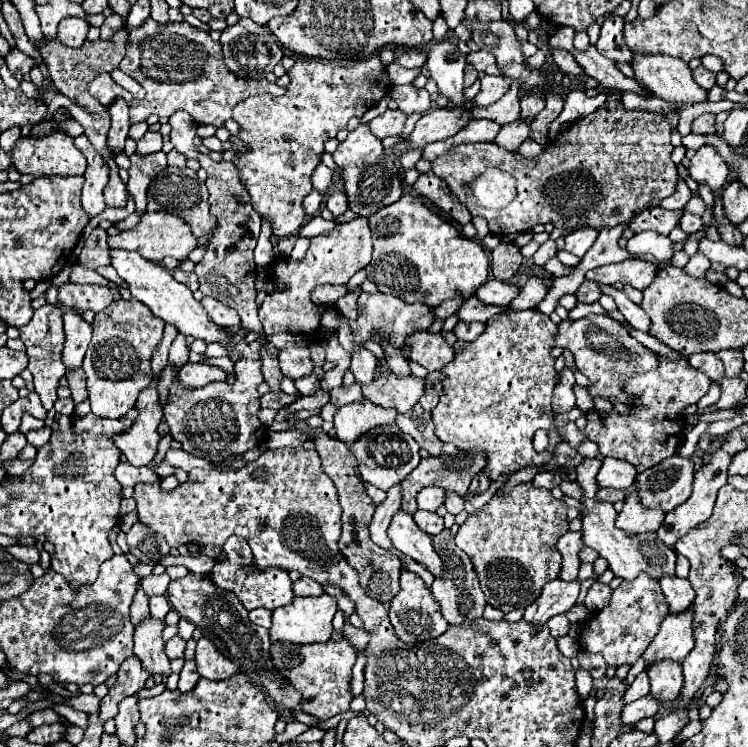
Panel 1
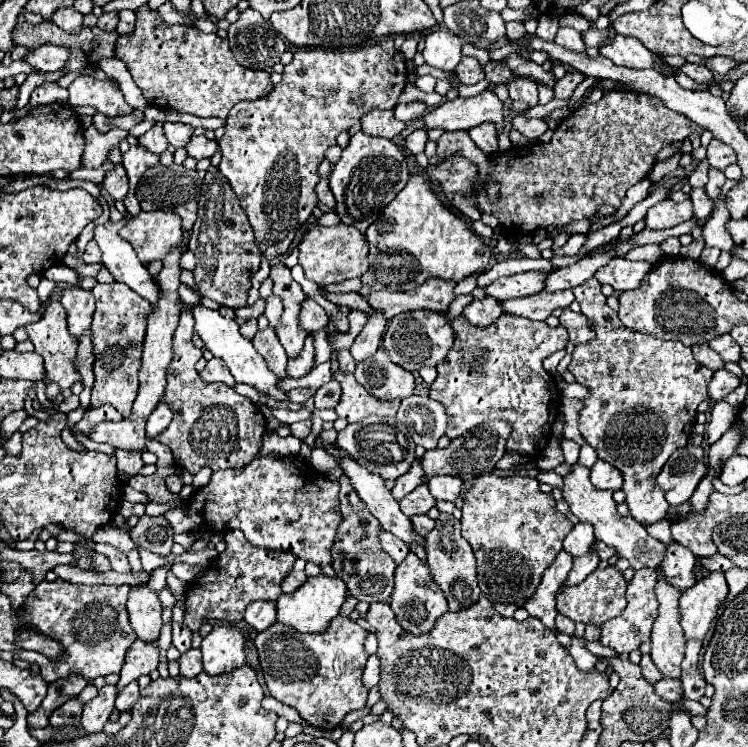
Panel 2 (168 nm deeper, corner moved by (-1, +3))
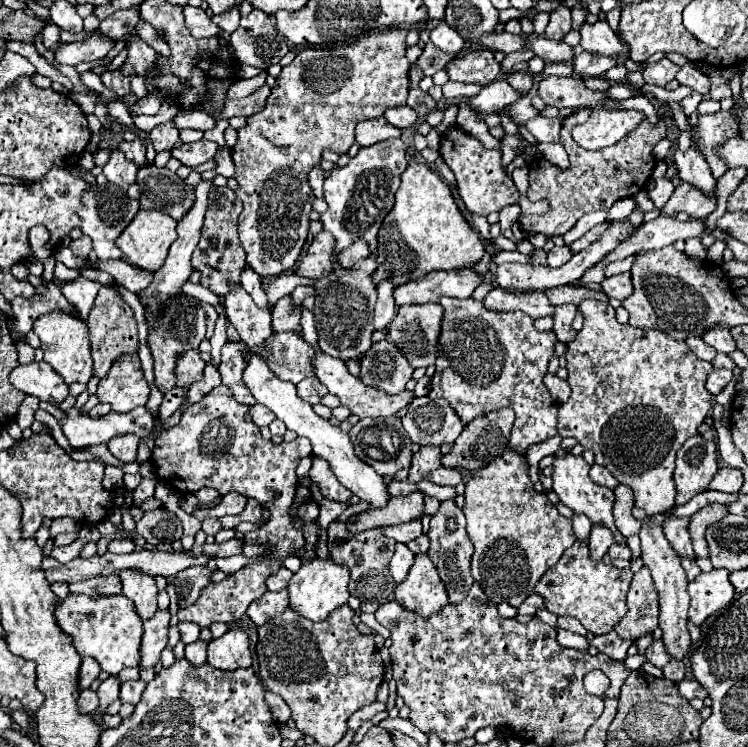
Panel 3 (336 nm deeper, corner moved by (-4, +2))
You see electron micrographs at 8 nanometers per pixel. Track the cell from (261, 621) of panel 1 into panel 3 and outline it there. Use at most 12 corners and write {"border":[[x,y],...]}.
{"border":[[288,590],[266,592],[250,604],[256,626],[288,608]]}

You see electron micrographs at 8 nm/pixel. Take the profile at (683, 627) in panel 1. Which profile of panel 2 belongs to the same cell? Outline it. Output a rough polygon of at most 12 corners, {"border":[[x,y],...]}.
{"border":[[723,571],[679,597],[685,639],[703,639],[727,597]]}

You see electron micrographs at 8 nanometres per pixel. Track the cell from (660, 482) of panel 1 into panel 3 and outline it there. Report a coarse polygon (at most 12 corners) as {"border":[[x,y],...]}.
{"border":[[688,438],[676,458],[676,506],[706,490],[718,444]]}

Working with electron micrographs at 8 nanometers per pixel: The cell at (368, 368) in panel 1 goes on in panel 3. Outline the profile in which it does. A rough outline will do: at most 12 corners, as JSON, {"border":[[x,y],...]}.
{"border":[[378,282],[374,328],[382,330],[396,314],[394,284]]}

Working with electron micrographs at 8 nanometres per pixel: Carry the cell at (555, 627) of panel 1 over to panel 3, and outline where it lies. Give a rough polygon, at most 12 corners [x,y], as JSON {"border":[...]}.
{"border":[[560,616],[558,626],[574,634],[586,636],[576,618]]}

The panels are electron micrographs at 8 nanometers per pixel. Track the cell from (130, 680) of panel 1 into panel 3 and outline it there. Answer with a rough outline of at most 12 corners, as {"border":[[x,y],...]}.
{"border":[[170,612],[144,620],[140,668],[152,668],[168,644]]}

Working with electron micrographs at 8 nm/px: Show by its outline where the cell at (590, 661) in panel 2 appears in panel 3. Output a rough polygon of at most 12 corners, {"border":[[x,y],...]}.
{"border":[[556,626],[556,640],[564,648],[586,650],[588,640]]}

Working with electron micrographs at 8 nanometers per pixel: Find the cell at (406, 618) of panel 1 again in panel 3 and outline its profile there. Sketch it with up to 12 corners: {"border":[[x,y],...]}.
{"border":[[418,554],[396,600],[420,616],[448,604],[428,554]]}

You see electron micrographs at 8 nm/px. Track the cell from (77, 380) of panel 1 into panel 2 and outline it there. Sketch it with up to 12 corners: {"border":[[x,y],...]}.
{"border":[[89,331],[81,337],[75,369],[81,383],[93,387],[93,345]]}

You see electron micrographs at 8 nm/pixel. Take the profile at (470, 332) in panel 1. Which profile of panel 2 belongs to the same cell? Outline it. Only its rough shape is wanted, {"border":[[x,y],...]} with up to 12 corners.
{"border":[[493,297],[471,301],[463,317],[475,327],[489,327],[501,307]]}

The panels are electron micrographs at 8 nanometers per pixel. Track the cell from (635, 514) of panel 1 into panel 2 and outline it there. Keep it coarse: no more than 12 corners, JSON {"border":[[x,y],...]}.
{"border":[[601,283],[573,289],[597,337],[569,371],[579,431],[621,469],[629,515],[669,503],[657,471],[683,445],[713,371],[629,331]]}

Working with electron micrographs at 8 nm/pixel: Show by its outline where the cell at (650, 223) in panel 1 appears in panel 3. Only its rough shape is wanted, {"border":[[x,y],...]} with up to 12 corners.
{"border":[[680,182],[662,214],[686,212],[706,220],[716,210],[716,194]]}

